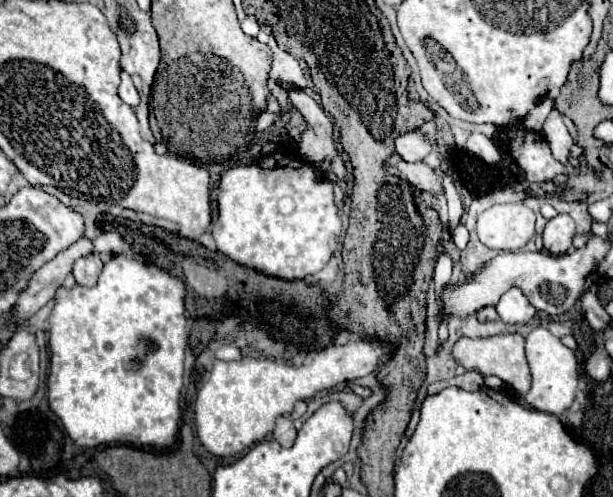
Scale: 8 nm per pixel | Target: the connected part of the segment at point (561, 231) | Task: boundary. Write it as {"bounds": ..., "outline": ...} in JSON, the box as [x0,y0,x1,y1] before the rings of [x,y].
{"bounds":[543,214,575,256],"outline":[[[557,214],[551,218],[543,232],[543,248],[551,254],[559,256],[565,254],[571,248],[575,236],[575,222],[569,214]]]}

